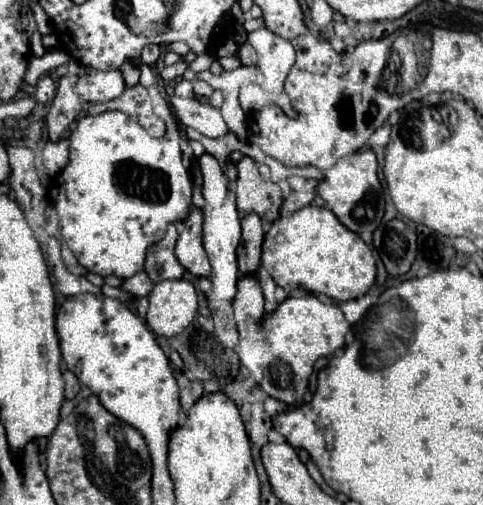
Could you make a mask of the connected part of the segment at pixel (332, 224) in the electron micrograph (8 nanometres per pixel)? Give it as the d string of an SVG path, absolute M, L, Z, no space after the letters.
M309 204L293 214L279 216L263 240L261 266L281 288L291 292L301 286L313 294L325 294L335 302L363 296L375 283L376 262L371 248L345 228L327 206Z

